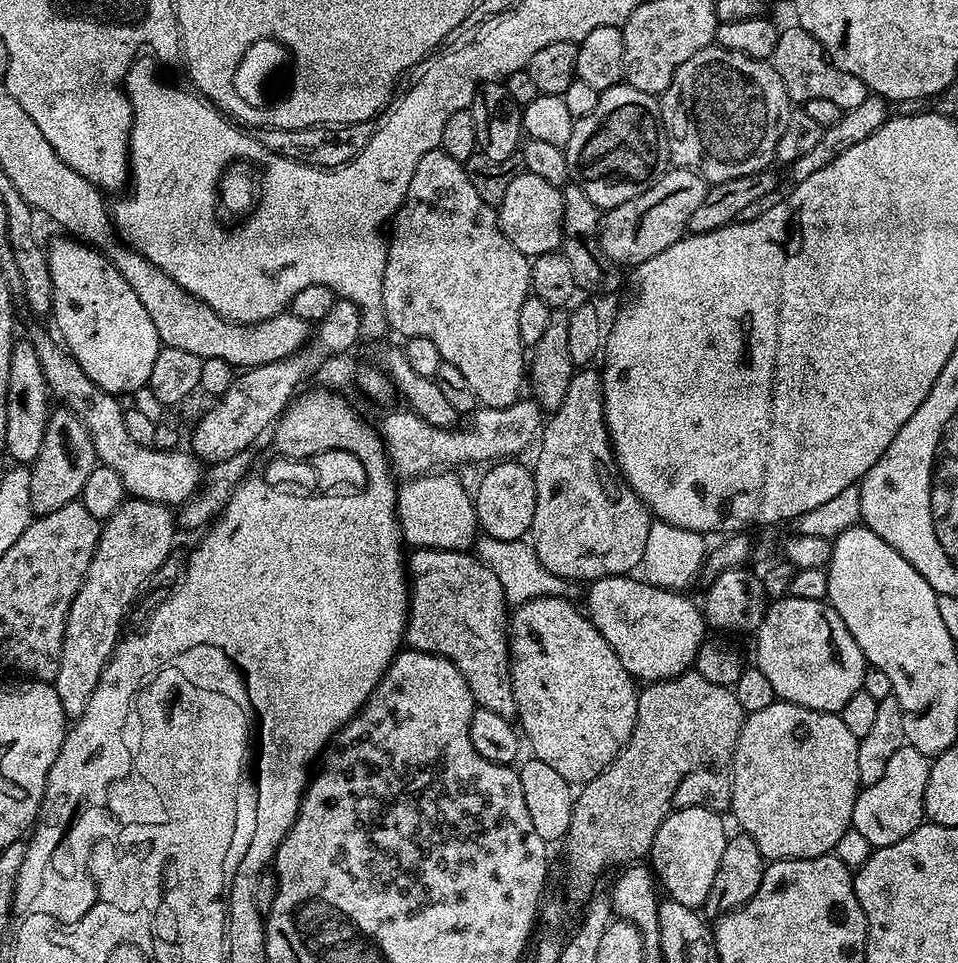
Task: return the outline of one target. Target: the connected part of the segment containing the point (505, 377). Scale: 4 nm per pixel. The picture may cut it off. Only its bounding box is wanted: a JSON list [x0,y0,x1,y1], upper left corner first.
[382,150,532,408]

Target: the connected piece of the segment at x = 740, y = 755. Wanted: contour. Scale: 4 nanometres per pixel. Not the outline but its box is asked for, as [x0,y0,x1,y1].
[731,702,862,861]

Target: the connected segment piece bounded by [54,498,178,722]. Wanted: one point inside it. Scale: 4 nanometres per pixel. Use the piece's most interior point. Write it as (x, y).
(135, 542)

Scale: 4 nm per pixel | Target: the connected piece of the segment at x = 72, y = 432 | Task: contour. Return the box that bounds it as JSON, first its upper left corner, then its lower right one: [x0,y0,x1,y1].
[30,406,97,516]

